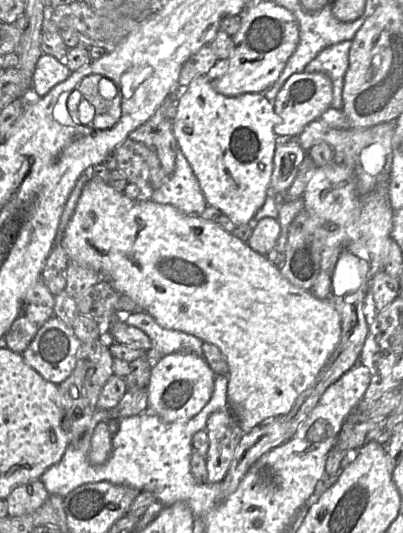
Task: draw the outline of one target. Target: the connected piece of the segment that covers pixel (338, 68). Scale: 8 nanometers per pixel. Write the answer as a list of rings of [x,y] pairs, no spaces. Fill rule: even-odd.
[[[346,40],[323,49],[310,63],[305,71],[308,73],[320,72],[326,74],[332,81],[333,101],[332,108],[342,108],[342,91],[344,77],[349,65],[349,50],[352,41]]]

